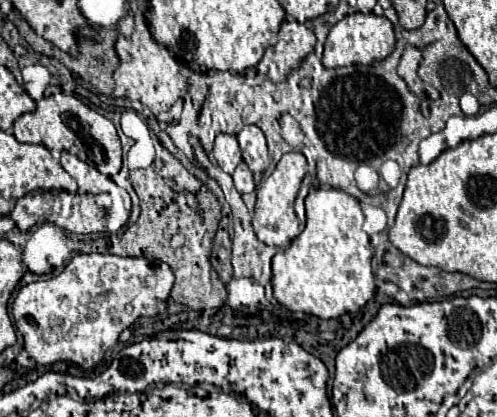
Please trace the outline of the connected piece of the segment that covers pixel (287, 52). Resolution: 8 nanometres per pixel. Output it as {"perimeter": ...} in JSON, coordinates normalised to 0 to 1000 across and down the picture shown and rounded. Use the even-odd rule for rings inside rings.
{"perimeter":[[[573,48],[561,72],[557,110],[535,118],[517,170],[537,180],[547,197],[567,197],[630,120],[634,101],[630,72],[622,72],[614,58],[598,48]]]}

